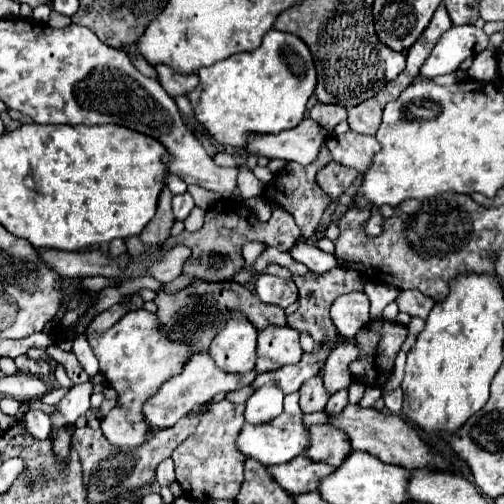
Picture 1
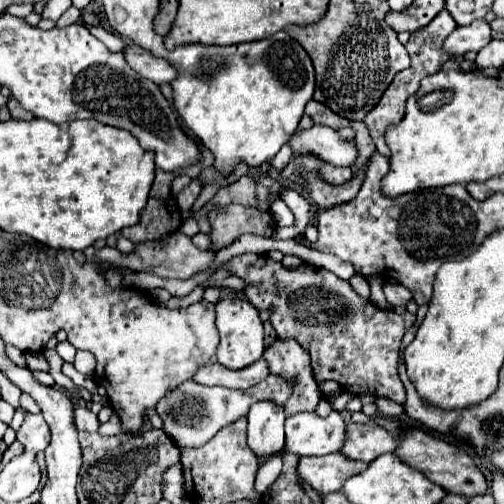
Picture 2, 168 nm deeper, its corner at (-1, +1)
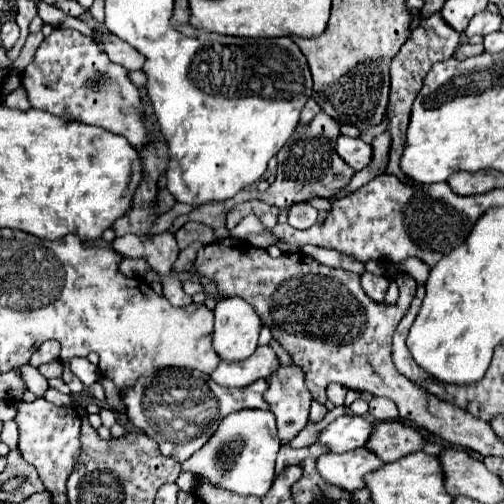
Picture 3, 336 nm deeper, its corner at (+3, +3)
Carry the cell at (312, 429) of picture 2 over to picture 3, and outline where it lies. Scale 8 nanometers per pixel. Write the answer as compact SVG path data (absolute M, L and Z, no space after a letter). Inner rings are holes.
M341 415L333 423L329 423L325 431L319 433L317 443L327 445L335 453L353 451L353 449L363 447L371 439L371 435L375 431L373 427L375 427L375 423L371 423L365 417Z

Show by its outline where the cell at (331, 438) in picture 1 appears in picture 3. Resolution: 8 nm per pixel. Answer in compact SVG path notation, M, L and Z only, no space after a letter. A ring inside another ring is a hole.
M385 421L377 425L367 447L385 463L393 463L405 455L421 451L425 443L427 441L415 427L401 421Z

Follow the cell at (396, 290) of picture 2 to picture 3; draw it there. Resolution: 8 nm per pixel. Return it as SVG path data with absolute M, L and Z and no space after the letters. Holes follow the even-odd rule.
M367 271L361 275L361 287L377 303L381 303L385 299L387 285L389 285L389 281L385 277L381 277L381 275L373 275L373 273L367 273Z

